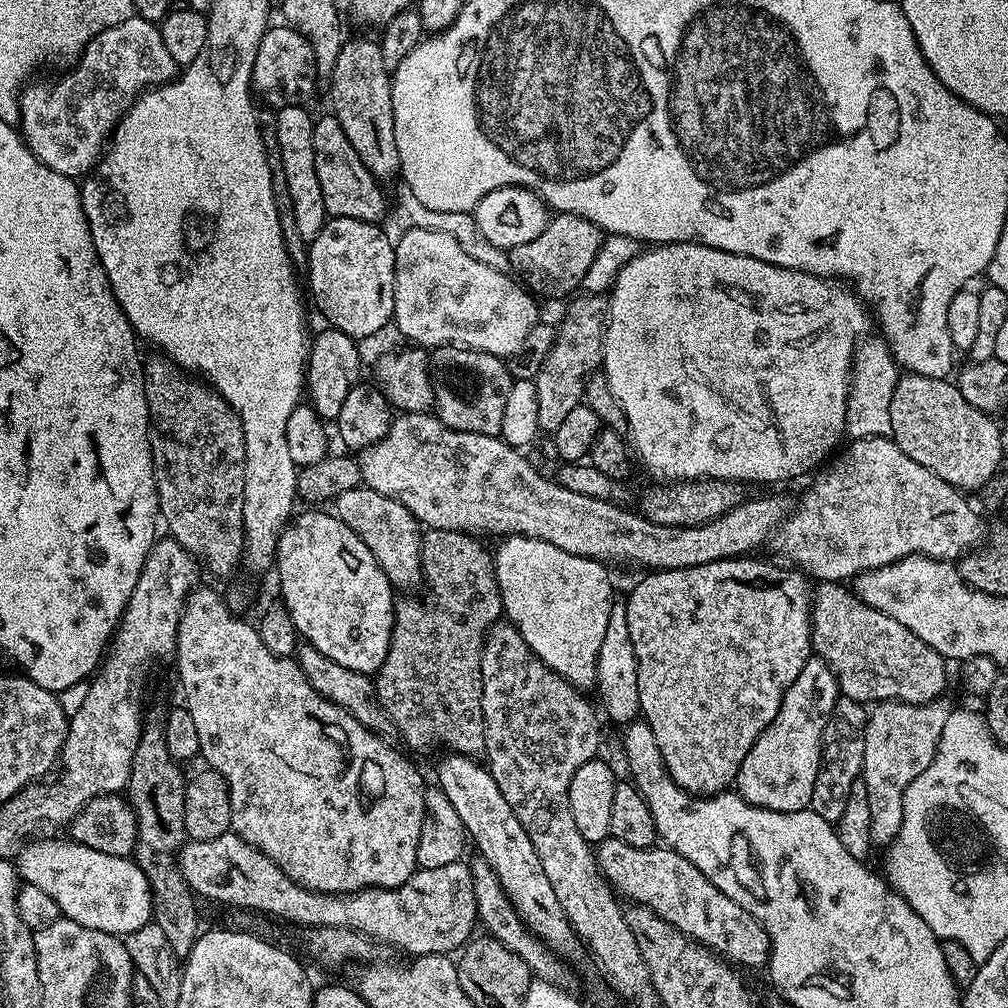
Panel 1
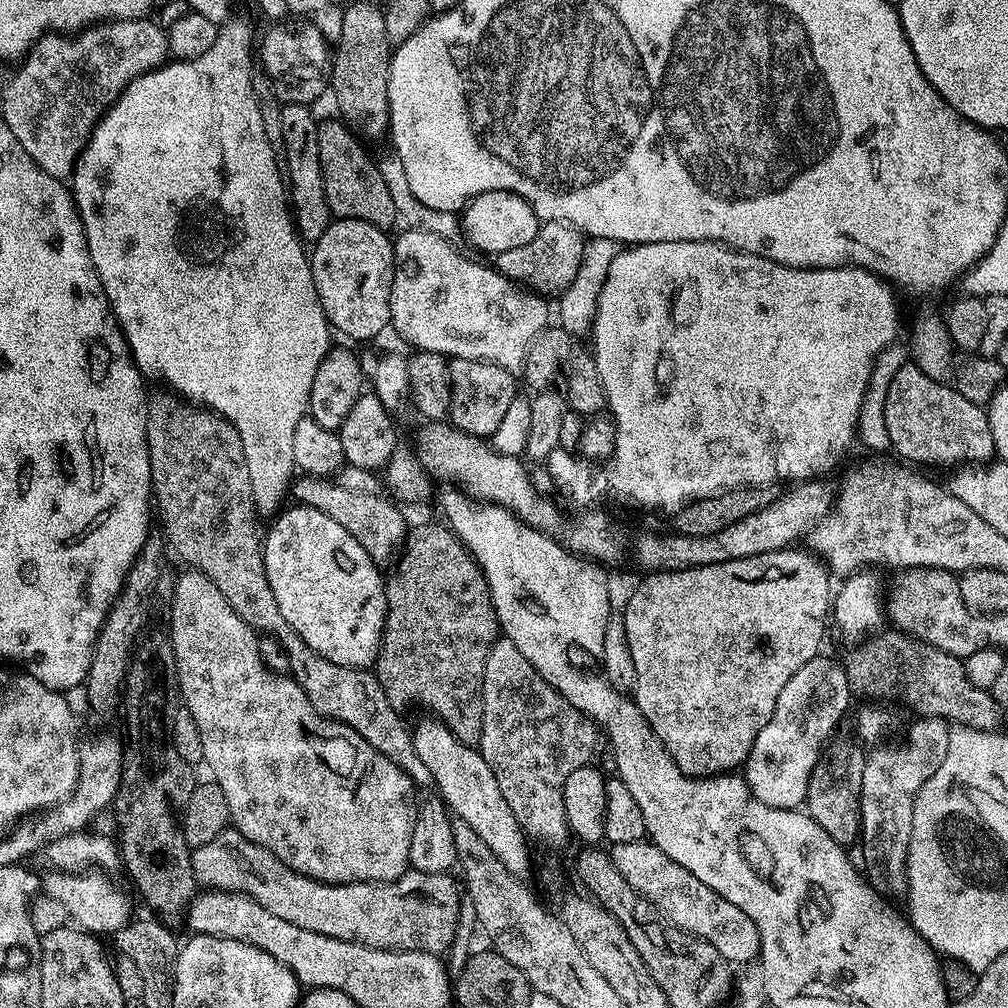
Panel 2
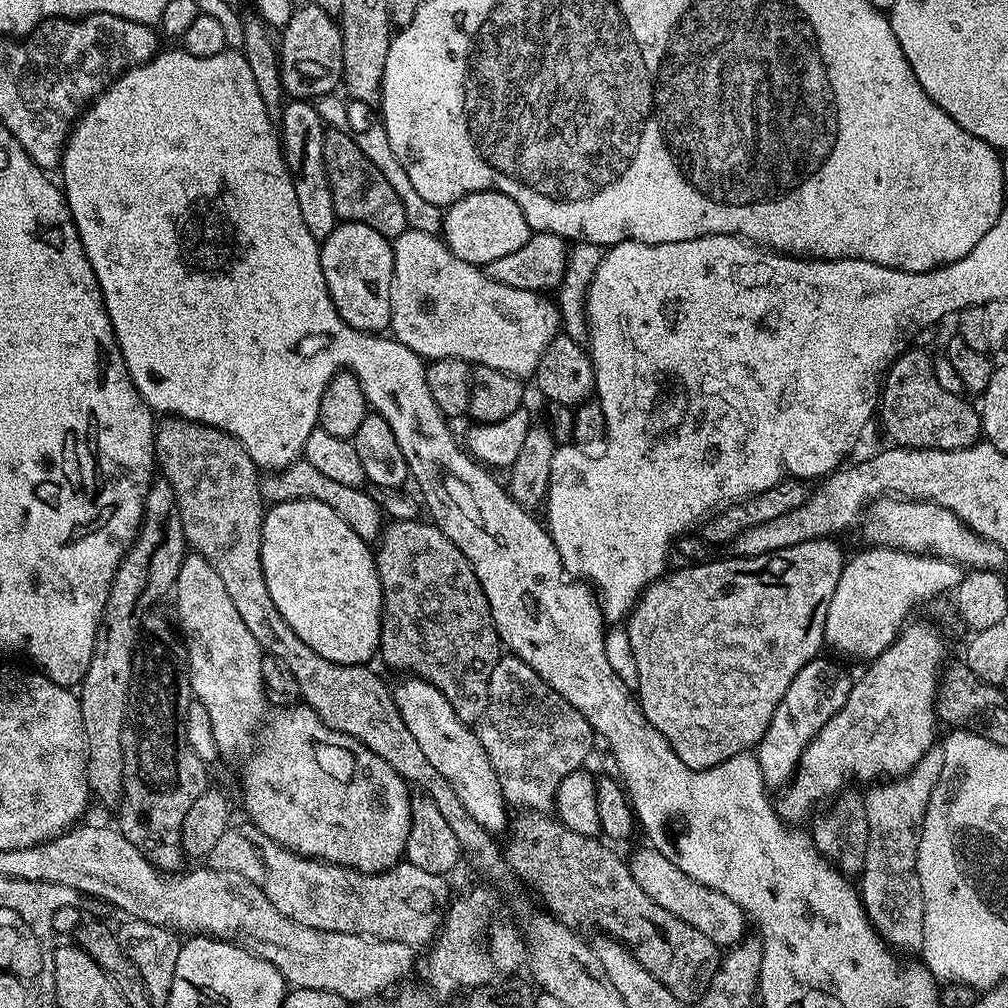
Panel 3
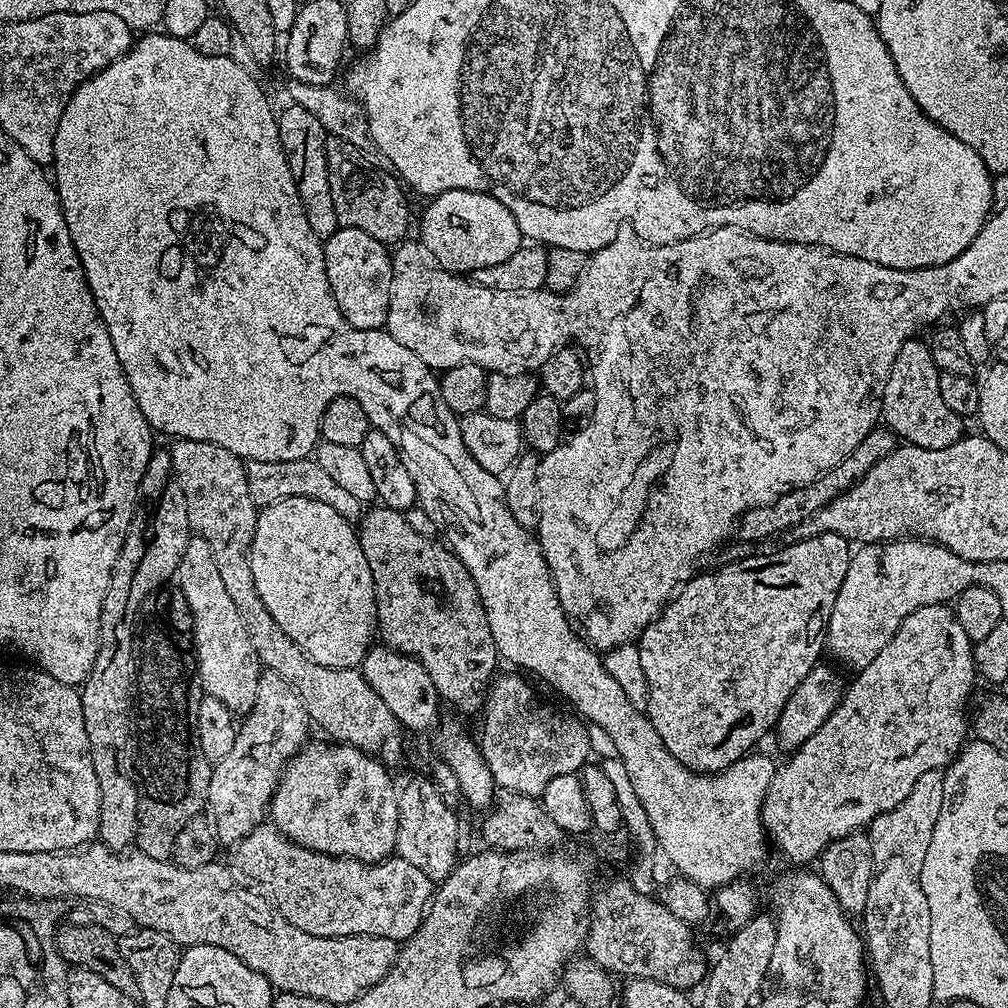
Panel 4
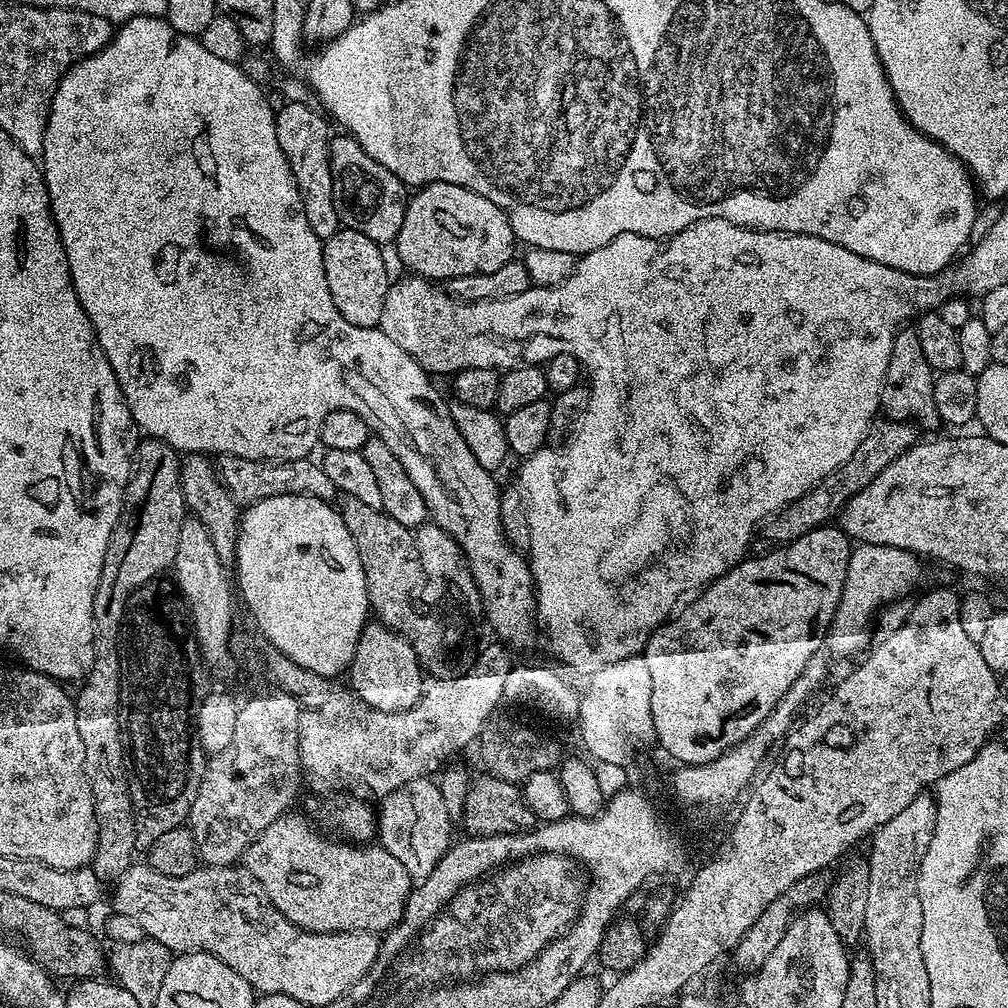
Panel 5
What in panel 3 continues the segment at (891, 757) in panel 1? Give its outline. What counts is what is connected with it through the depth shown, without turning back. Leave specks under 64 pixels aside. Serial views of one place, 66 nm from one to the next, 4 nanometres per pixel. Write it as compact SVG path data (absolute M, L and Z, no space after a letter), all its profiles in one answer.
M933 746L909 772L869 787L872 789L863 797L868 841L858 895L864 902L868 921L881 940L904 952L919 953L924 946L924 899L916 873L916 855L926 806L943 765L943 747Z

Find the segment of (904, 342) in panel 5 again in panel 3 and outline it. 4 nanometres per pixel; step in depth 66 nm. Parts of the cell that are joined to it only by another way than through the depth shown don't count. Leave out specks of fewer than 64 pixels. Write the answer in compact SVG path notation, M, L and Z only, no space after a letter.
M909 347L901 351L896 359L888 366L881 389L881 401L878 405L879 415L893 445L902 448L941 448L954 450L955 448L968 448L981 439L980 413L975 407L964 401L963 395L955 396L950 390L942 387L938 382L933 357L928 357L920 348Z

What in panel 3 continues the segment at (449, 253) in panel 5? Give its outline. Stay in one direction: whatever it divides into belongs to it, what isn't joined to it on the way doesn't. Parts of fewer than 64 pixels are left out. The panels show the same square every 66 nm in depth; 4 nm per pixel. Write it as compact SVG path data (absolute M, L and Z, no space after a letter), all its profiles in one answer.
M471 192L468 196L447 205L443 213L442 239L453 255L462 262L483 266L494 262L494 258L503 258L520 247L534 235L526 216L510 198L501 192Z

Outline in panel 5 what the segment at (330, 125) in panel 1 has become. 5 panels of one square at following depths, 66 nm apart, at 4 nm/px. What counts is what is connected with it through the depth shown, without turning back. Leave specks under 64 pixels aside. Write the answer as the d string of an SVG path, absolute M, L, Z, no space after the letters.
M351 134L344 136L333 135L328 141L328 157L330 158L330 174L332 175L332 189L334 190L334 210L338 210L341 225L350 230L358 230L358 234L366 234L381 246L391 245L396 239L398 230L402 230L402 218L408 209L410 199L409 189L397 176L390 174L390 170L383 168Z

